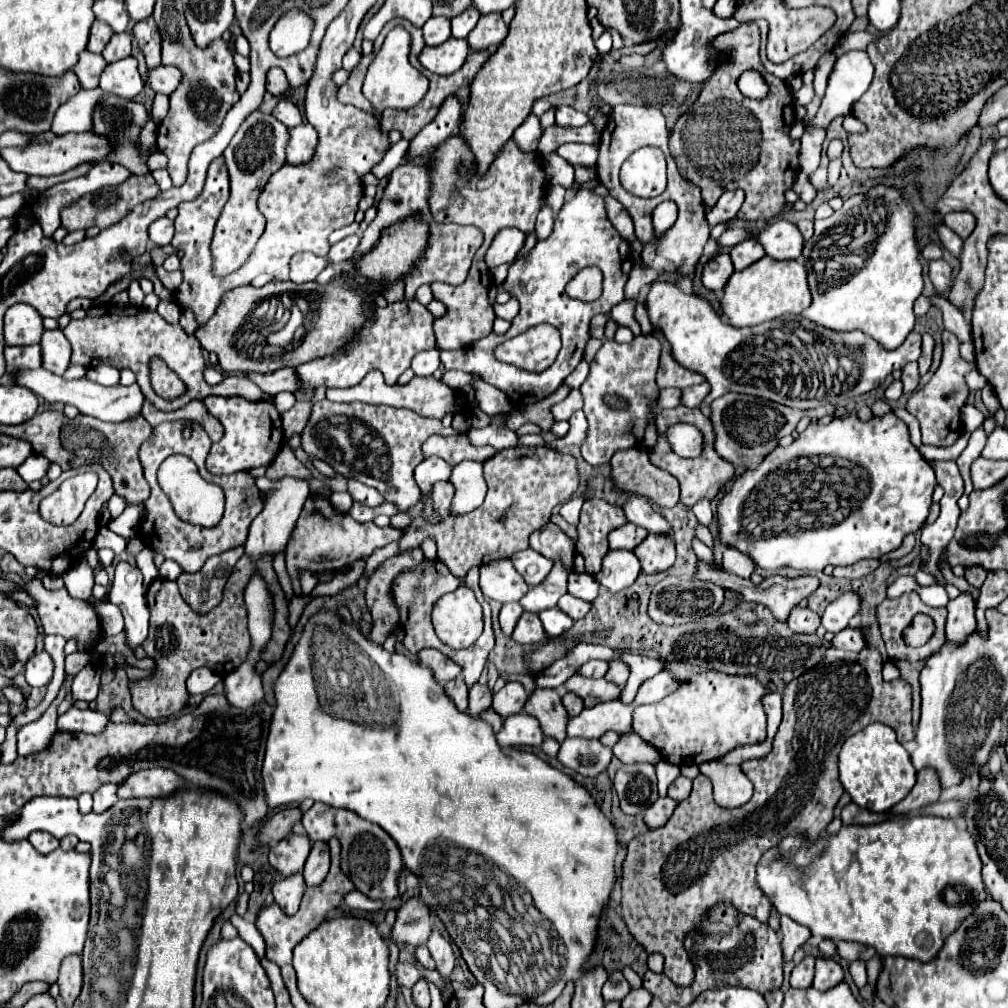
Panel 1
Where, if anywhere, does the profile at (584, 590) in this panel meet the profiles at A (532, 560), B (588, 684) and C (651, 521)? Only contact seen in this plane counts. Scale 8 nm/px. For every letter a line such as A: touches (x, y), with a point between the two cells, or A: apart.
A: apart
B: apart
C: apart

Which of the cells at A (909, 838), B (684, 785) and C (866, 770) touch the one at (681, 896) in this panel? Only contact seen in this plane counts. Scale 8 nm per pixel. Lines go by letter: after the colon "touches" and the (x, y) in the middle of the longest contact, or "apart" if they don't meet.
A: touches (772, 849)
B: touches (689, 792)
C: touches (855, 734)

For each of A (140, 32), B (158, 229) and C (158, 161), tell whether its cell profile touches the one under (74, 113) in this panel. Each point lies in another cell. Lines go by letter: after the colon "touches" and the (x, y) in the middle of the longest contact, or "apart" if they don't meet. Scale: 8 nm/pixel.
A: apart
B: apart
C: apart

